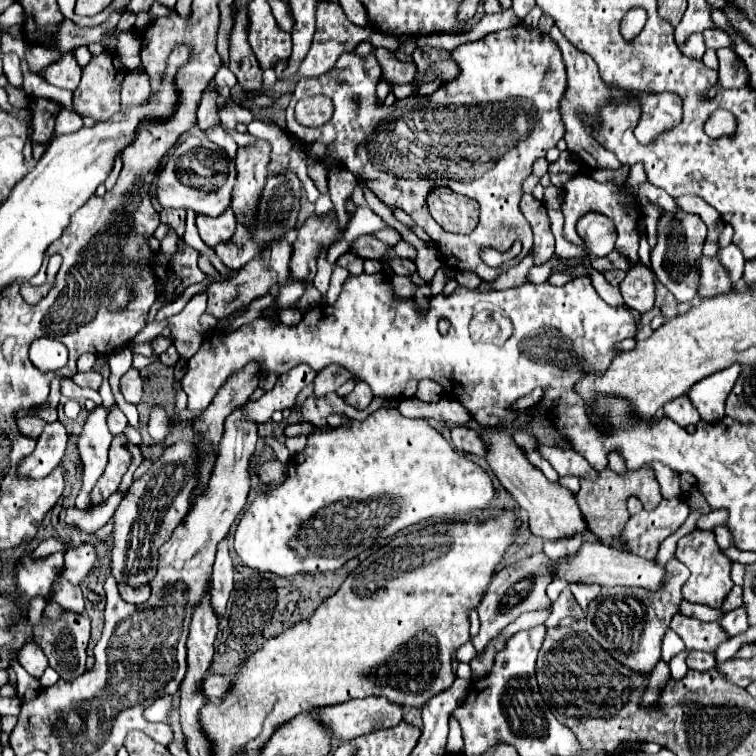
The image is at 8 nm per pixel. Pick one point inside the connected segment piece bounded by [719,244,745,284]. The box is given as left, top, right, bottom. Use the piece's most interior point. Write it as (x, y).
(731, 256)

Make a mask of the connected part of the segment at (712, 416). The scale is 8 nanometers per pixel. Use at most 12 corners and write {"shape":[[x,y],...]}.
{"shape":[[733,364],[691,386],[701,420],[725,416],[725,398],[741,366]]}

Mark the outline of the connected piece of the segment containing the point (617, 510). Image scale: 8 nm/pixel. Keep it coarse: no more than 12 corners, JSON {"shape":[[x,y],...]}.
{"shape":[[651,468],[599,472],[581,480],[575,500],[605,544],[629,520],[627,498],[645,510],[661,500]]}

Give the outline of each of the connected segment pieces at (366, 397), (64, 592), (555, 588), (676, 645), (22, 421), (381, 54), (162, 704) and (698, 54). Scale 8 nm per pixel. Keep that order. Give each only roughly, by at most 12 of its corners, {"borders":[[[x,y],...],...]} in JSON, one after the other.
{"borders":[[[359,380],[345,400],[357,410],[365,410],[374,395],[369,385]],[[57,578],[51,598],[63,608],[83,614],[81,588]],[[553,580],[547,586],[547,596],[551,602],[559,598],[559,594],[569,584],[565,580]],[[673,630],[663,638],[663,658],[669,662],[685,648]],[[36,416],[17,420],[17,428],[27,438],[38,438],[46,422]],[[385,48],[375,56],[391,88],[415,80],[415,64],[395,60]],[[175,694],[145,710],[149,722],[165,722],[175,708]],[[691,34],[681,52],[689,58],[703,58],[703,34]]]}

